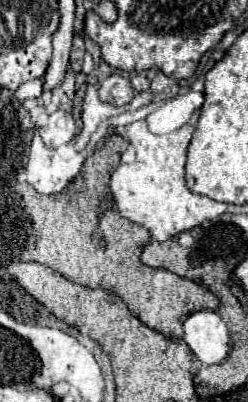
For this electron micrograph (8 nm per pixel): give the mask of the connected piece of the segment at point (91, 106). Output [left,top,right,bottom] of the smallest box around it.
[76,88,138,148]

